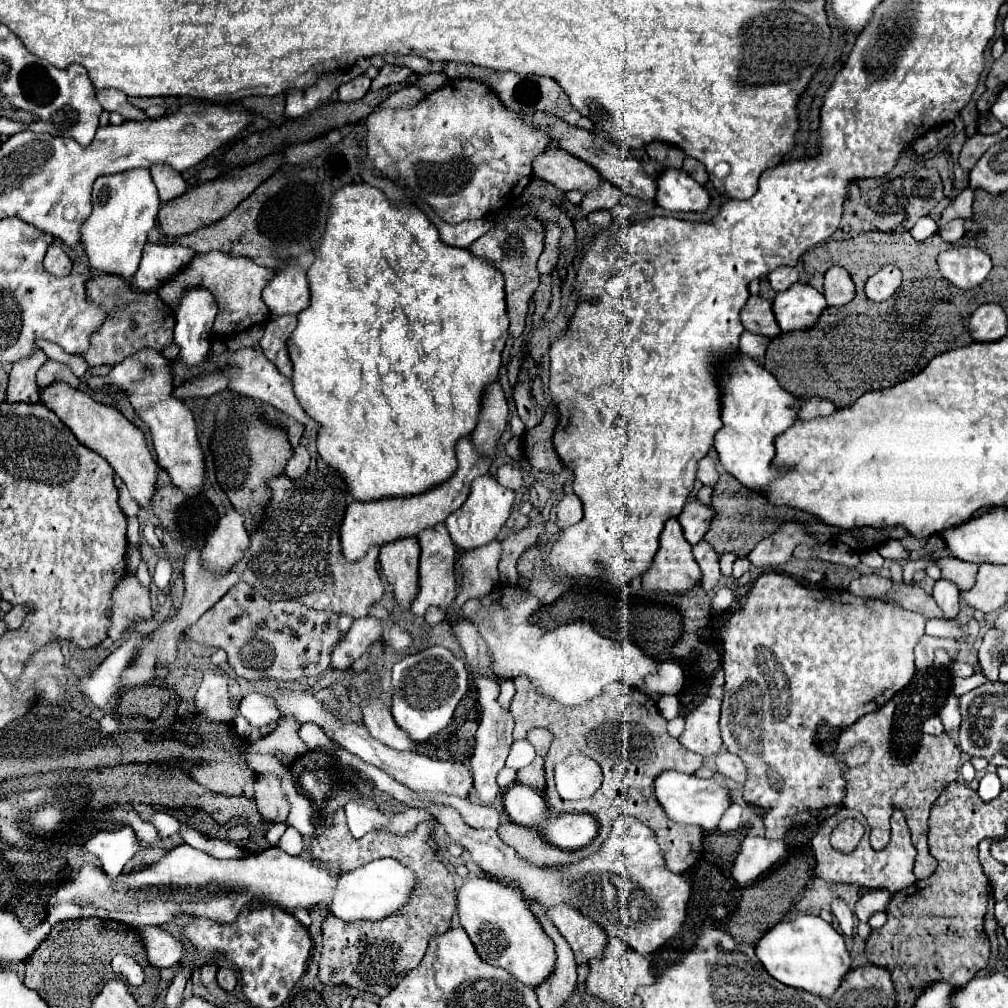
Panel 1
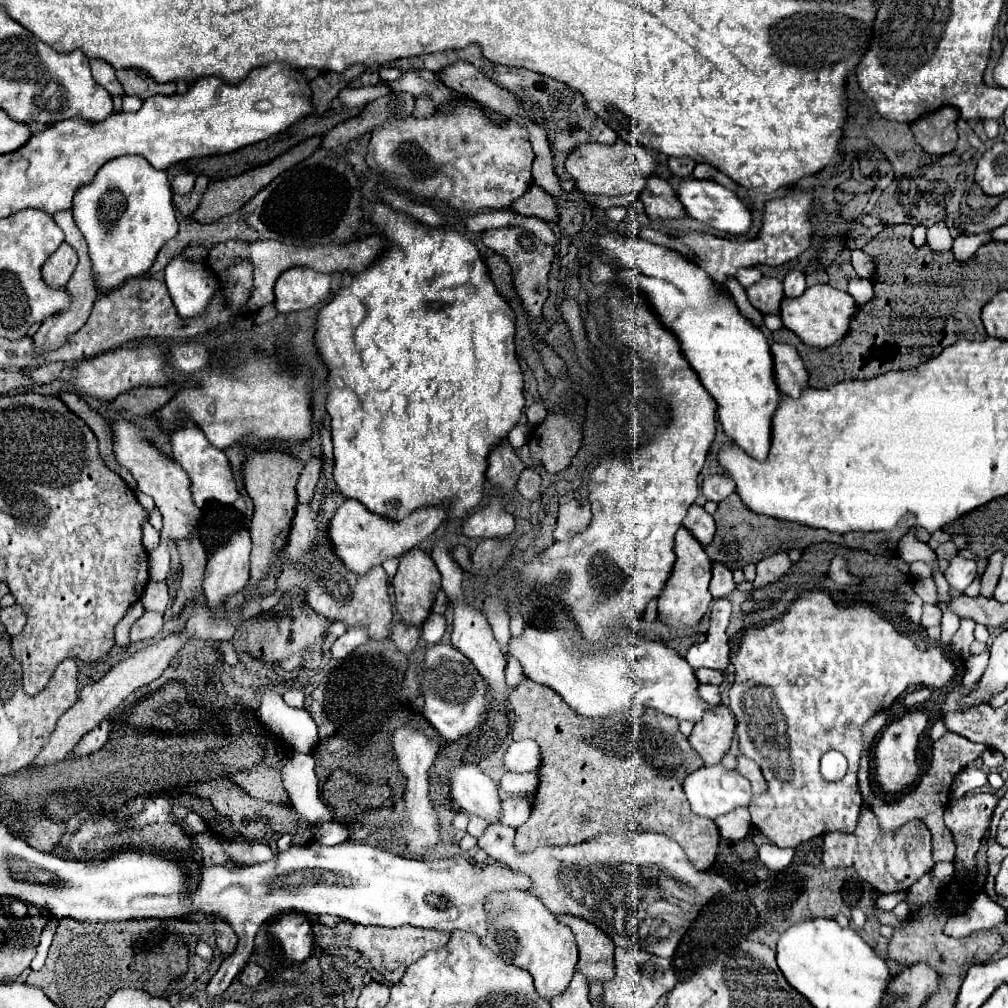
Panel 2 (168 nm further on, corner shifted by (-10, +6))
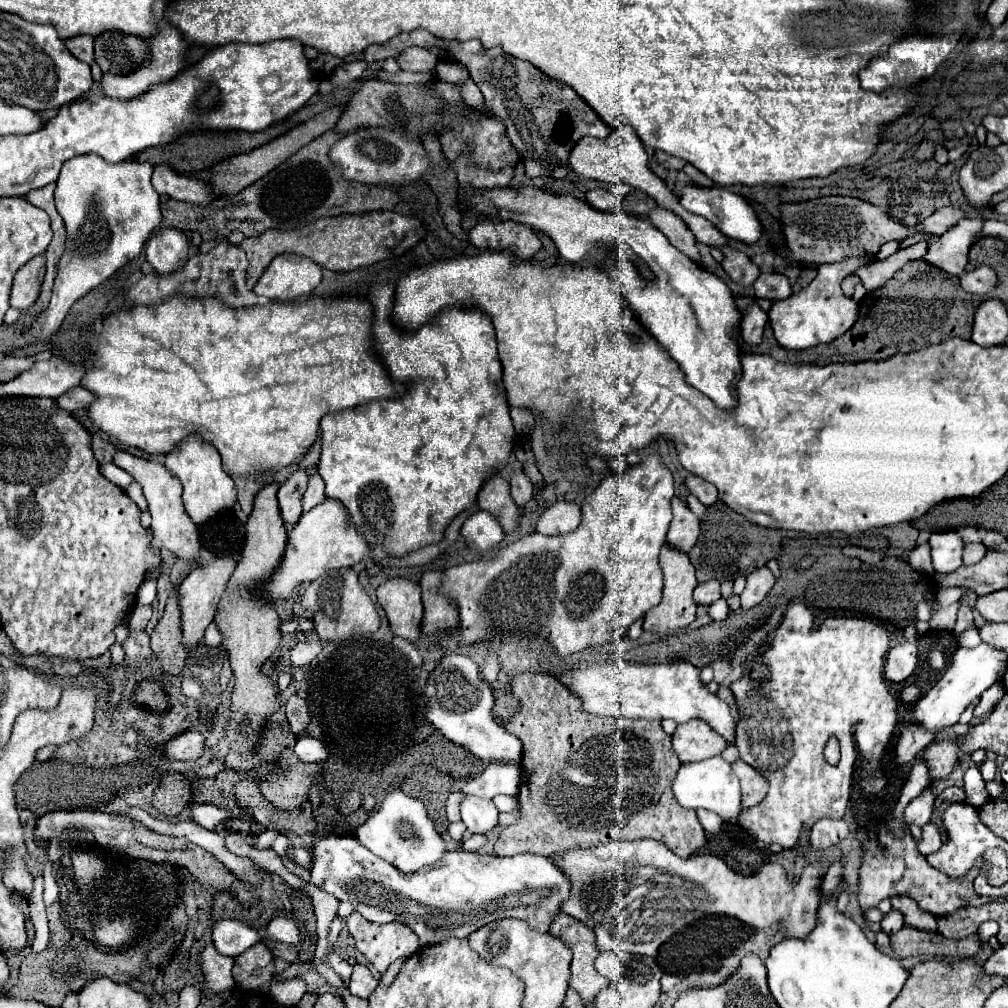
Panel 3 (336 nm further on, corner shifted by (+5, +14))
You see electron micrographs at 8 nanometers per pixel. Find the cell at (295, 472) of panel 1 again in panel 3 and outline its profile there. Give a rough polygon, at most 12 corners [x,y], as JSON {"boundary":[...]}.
{"boundary":[[304,470],[294,472],[278,490],[284,524],[302,516],[308,486]]}

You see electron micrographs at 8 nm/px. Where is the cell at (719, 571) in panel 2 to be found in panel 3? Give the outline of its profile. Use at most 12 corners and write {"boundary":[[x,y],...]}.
{"boundary":[[720,582],[698,584],[694,600],[710,606],[720,598]]}

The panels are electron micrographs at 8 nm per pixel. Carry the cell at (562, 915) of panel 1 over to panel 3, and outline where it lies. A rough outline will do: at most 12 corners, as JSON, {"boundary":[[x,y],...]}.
{"boundary":[[562,914],[550,934],[572,950],[570,988],[584,1006],[608,986],[594,932]]}

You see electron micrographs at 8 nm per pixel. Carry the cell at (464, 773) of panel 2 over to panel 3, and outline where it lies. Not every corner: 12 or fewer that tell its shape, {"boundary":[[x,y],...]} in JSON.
{"boundary":[[466,796],[462,822],[472,834],[498,824],[492,800]]}

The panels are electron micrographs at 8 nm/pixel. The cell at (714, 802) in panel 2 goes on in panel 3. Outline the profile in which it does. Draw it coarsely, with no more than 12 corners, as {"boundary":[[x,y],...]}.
{"boundary":[[722,758],[682,764],[674,796],[724,820],[740,812],[740,784]]}

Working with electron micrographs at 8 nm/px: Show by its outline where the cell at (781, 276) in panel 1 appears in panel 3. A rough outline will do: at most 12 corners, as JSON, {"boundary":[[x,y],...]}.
{"boundary":[[760,274],[756,298],[786,300],[792,294],[784,274]]}

